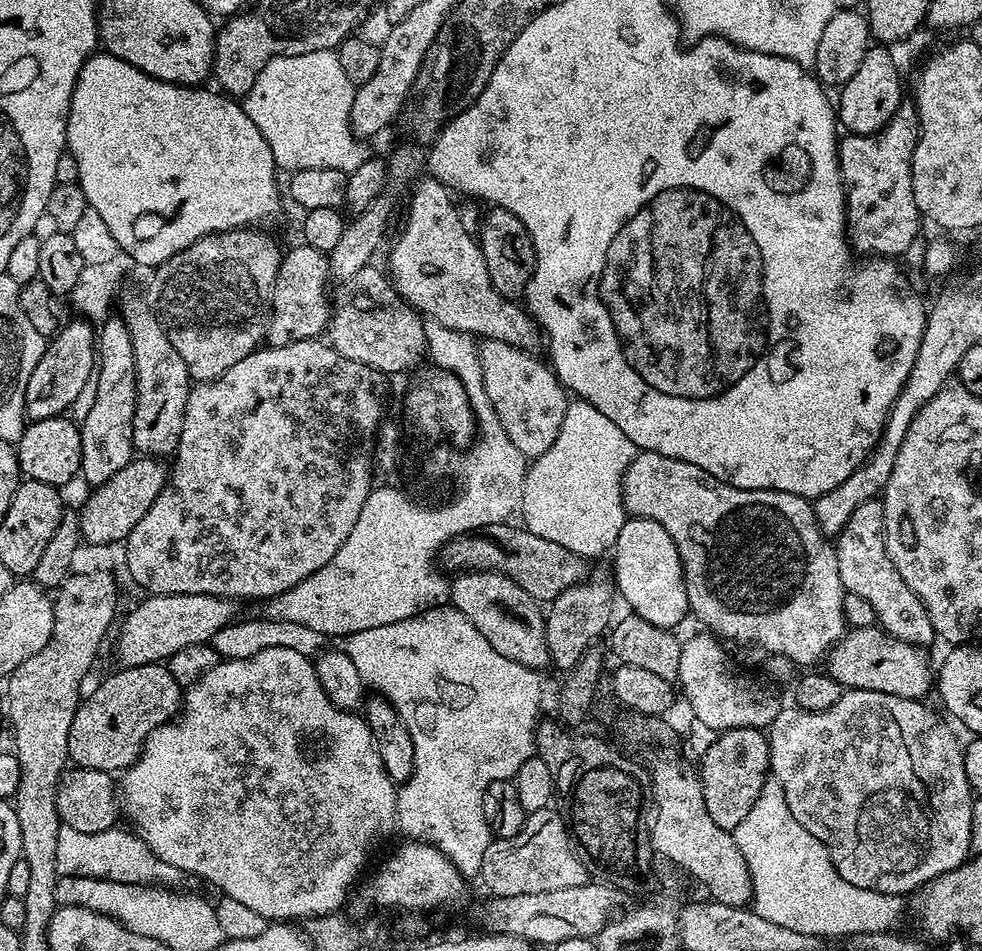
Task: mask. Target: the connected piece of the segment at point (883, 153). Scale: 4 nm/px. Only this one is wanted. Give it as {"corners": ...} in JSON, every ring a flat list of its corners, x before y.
{"corners":[[904,98,892,121,882,130,869,136,848,134,839,141,846,231,857,253,868,252,860,254,872,258,900,258,907,247,917,241,922,217,914,202,912,159,919,137,920,119,915,103]]}

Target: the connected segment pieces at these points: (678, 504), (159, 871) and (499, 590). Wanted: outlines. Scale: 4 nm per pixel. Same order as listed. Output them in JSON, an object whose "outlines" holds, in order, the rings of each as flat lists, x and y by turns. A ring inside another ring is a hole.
{"outlines":[[[643,450,637,451,636,456,630,462,630,466,624,472,624,481,622,482,622,498,624,499,624,511,629,517,635,518,641,516,647,520,653,520,658,522,661,526,668,531,670,538,674,538,674,546,678,550,680,555,680,561,682,562,682,570,684,571,684,581,686,582,686,598,688,599,688,611,694,617,697,616,702,623,705,624,707,631,709,633,715,634,717,637,723,638,725,636,728,640,737,640,740,644,757,644,760,648,765,648,765,653,775,654,778,656,784,656,793,665,799,666,799,664,812,664,808,666,816,666,816,664,827,657,828,651,836,643,843,638,846,631,846,625,844,622,844,583,842,578,838,574,838,558,836,557,836,550,831,539,826,538,822,534,822,530,818,526,818,522,814,518,814,510,812,509,812,504,810,503,809,497,799,496,798,494,790,494,789,492,779,492,778,490,754,490,753,488,735,488,730,486,726,482,722,482,718,478,714,478,710,474,706,474,706,470,702,470,698,466,694,466,690,462,682,462,678,458,670,458,669,456,663,456,657,452,645,452]],[[61,827,60,843,65,849,76,848,80,851,77,858,77,869,82,870,83,875,95,880,109,880,110,882,122,882,123,884,147,884,149,886,180,886,186,880,186,873,178,870,178,866,170,866,170,862,162,862,146,842,136,835,135,831,120,832,119,827,106,830,102,834,78,834,78,830]],[[465,570,459,574,453,575,450,580,450,604,451,607,457,608,462,615,498,650,500,656,510,658,527,668,543,670,549,667,548,643,546,642,546,626,544,625,546,616,542,611,541,605,522,586,518,586,510,578,506,578,500,572,473,572]]]}

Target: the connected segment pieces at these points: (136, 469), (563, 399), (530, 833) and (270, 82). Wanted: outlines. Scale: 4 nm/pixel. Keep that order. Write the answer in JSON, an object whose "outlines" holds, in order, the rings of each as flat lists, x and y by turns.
{"outlines":[[[137,455,110,482,93,487,84,504,84,509,79,509,80,535,85,541,92,544,116,544,127,541,128,536,142,522,142,514,154,506,154,498,164,489,168,480,169,469,163,459]],[[484,340,479,349,487,397,511,442,527,458,546,454,554,446,558,430,562,430,562,418,570,403,564,385,551,367,531,351,501,340]],[[549,806,531,813,514,838,493,839,486,850,486,858,482,858,479,874,479,879,484,880,492,896,542,894,546,890,566,890,566,886,589,883,589,865,576,857,577,849,574,847,569,825,565,817,561,813,559,816,554,809,555,807]],[[318,50,310,54,298,54,297,56,276,56,269,64,258,74,258,78,254,82,254,86,248,91,247,96,243,97,242,103,246,114,250,118,250,122,254,122,254,126,258,126,258,130,262,130,262,138,266,138,266,146,270,146,270,154,274,154,274,162,277,169,286,170,285,173,291,174,298,170,314,170,314,166,322,166,326,170,342,170,350,173,361,166,366,159,366,152,361,141,352,130,352,122,350,120,350,110,354,106,354,94,357,85,352,83,350,78,346,76,346,71,342,68,337,53,332,50]]]}

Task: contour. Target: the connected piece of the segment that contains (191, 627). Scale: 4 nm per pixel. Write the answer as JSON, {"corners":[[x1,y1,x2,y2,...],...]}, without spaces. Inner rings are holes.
{"corners":[[151,594,129,614,116,636,116,656,125,668,166,662,182,646,206,644,212,641,214,634,222,626,237,619,237,601,227,600,225,596,210,594]]}

